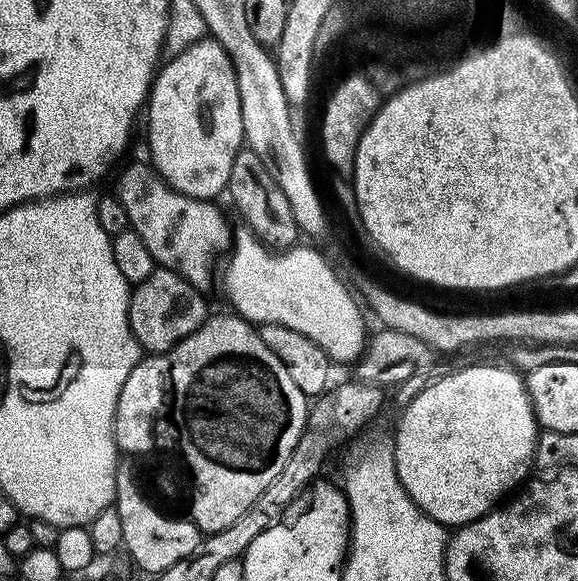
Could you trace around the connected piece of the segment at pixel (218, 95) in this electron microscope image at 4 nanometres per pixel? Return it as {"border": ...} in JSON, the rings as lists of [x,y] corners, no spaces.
{"border":[[[211,37],[167,62],[155,72],[146,100],[150,162],[160,178],[178,193],[192,199],[215,200],[215,195],[227,188],[234,157],[244,143],[234,65],[226,49]]]}

